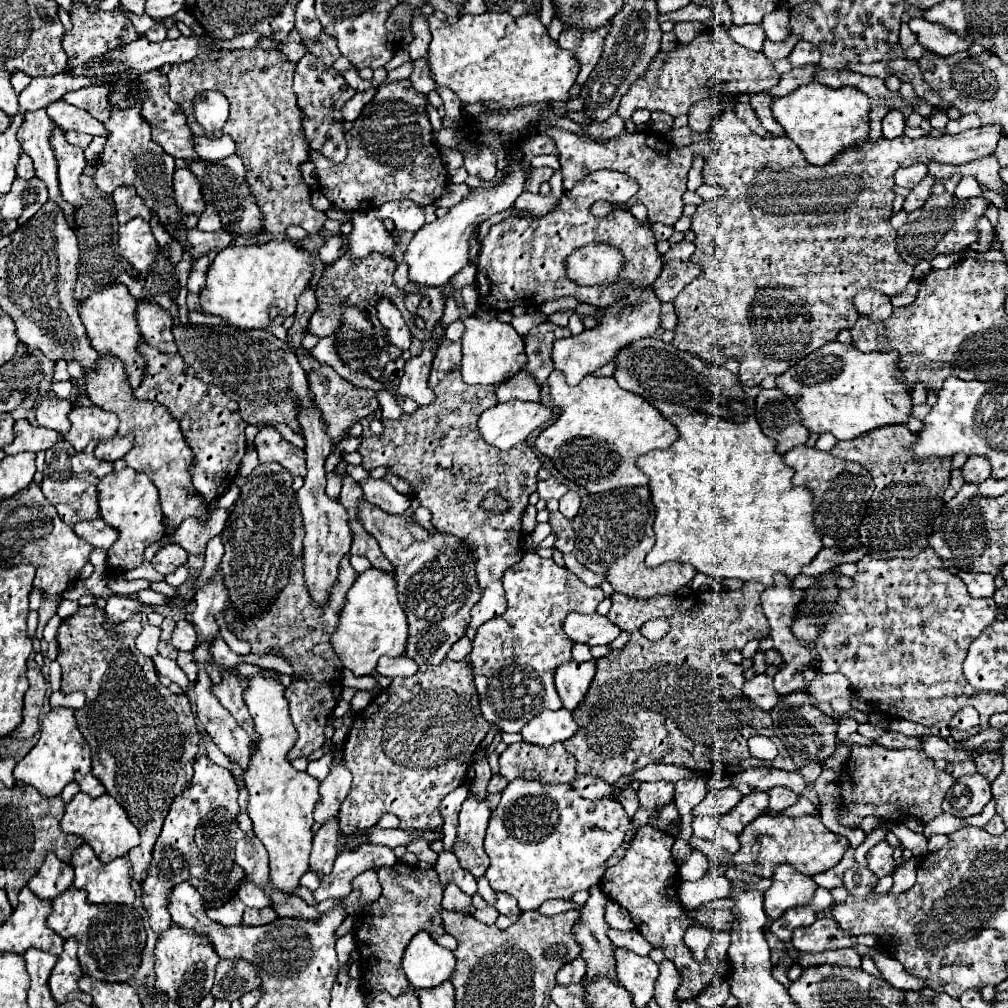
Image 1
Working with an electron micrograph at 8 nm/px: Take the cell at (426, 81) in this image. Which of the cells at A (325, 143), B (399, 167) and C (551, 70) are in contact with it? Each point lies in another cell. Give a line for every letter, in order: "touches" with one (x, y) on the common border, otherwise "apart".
A: apart
B: touches (416, 89)
C: touches (431, 72)

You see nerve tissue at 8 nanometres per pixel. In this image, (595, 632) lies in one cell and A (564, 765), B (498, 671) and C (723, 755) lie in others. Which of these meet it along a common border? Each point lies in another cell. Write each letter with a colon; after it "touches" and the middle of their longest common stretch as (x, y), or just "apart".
A: apart
B: touches (564, 620)
C: touches (614, 623)

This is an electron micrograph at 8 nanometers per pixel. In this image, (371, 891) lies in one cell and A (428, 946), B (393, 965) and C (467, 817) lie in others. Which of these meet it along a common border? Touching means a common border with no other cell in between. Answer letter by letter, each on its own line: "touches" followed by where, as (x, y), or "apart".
A: apart
B: touches (381, 890)
C: apart

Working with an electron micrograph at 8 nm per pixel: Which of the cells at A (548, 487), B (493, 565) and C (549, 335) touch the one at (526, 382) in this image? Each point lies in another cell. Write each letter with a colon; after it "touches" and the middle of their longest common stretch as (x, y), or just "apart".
A: apart
B: touches (496, 395)
C: touches (533, 376)

